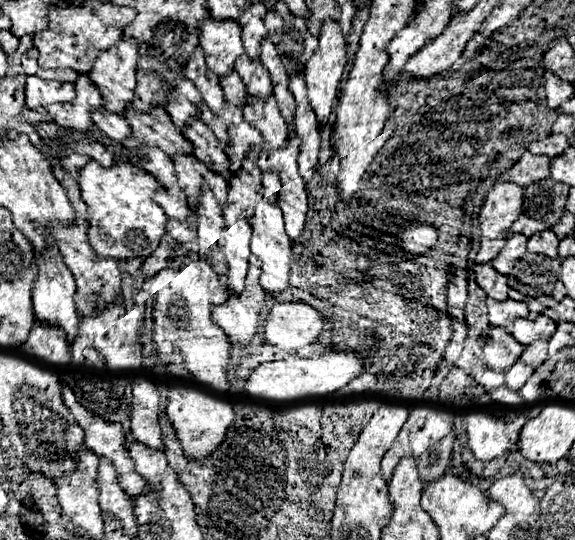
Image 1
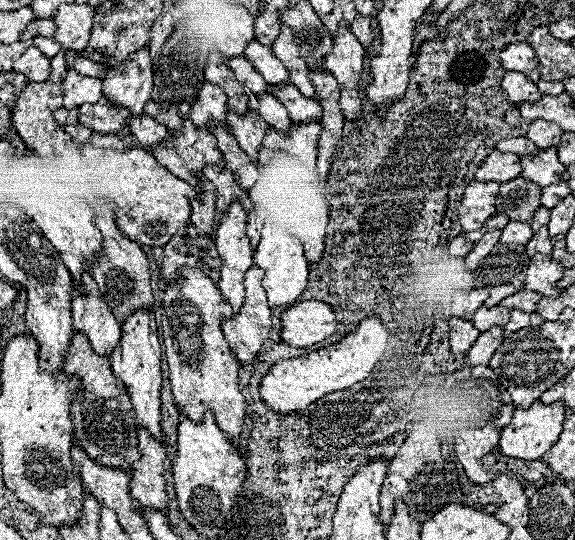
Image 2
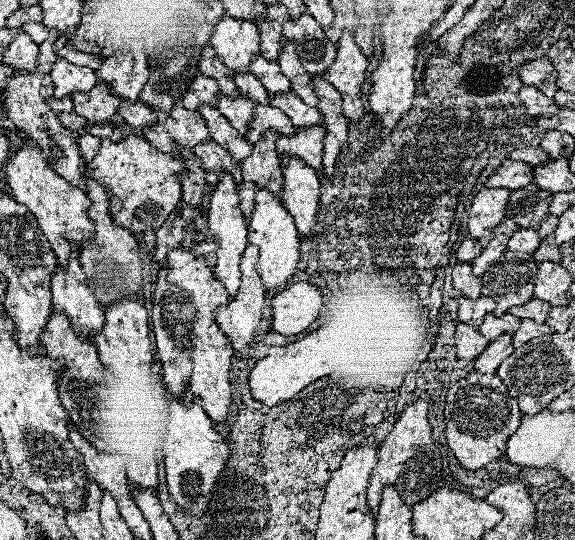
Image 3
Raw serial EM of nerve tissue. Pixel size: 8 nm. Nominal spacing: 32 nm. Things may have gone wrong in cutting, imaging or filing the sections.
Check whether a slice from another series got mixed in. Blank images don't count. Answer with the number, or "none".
none

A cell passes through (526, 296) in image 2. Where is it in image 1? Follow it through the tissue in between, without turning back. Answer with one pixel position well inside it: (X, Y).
(569, 311)

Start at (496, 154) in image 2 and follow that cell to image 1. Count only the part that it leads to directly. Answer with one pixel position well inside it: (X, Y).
(529, 169)

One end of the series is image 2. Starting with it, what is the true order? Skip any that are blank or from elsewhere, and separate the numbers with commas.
2, 3, 1

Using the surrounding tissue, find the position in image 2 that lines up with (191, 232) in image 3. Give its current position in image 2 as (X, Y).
(198, 249)

